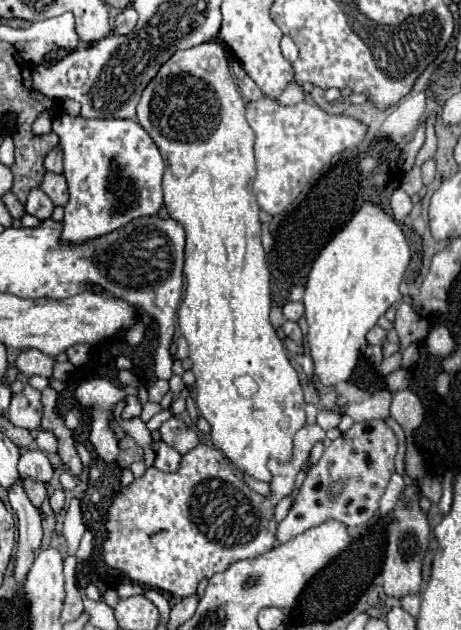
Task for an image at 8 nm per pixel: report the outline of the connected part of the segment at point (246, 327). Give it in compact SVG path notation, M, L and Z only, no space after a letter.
M204 42L198 44L194 48L188 50L178 50L160 70L158 74L150 80L150 84L144 88L140 104L138 104L138 122L140 126L150 134L150 138L154 140L154 144L158 146L164 162L166 162L166 174L164 174L164 204L168 208L168 214L178 220L184 230L186 230L186 262L184 262L184 278L186 278L186 292L184 292L184 300L180 304L178 310L178 328L182 332L182 336L186 338L188 346L190 346L190 360L192 360L192 372L196 376L196 384L194 384L194 392L196 392L196 406L200 416L206 418L206 422L210 424L210 436L212 442L218 450L222 450L226 454L226 458L242 472L248 474L256 480L262 482L270 482L272 474L266 468L270 458L276 458L280 462L288 462L292 460L292 440L294 434L306 426L306 414L304 414L304 396L302 396L302 386L298 380L296 370L292 368L288 356L286 356L286 348L282 344L282 340L278 338L274 326L270 324L270 270L266 266L266 254L262 250L260 244L260 208L252 190L254 184L254 176L256 176L256 160L254 160L254 132L246 122L244 116L244 108L246 108L246 100L242 98L242 94L238 92L238 86L232 78L230 72L230 62L226 56L226 50L222 44L218 42Z

